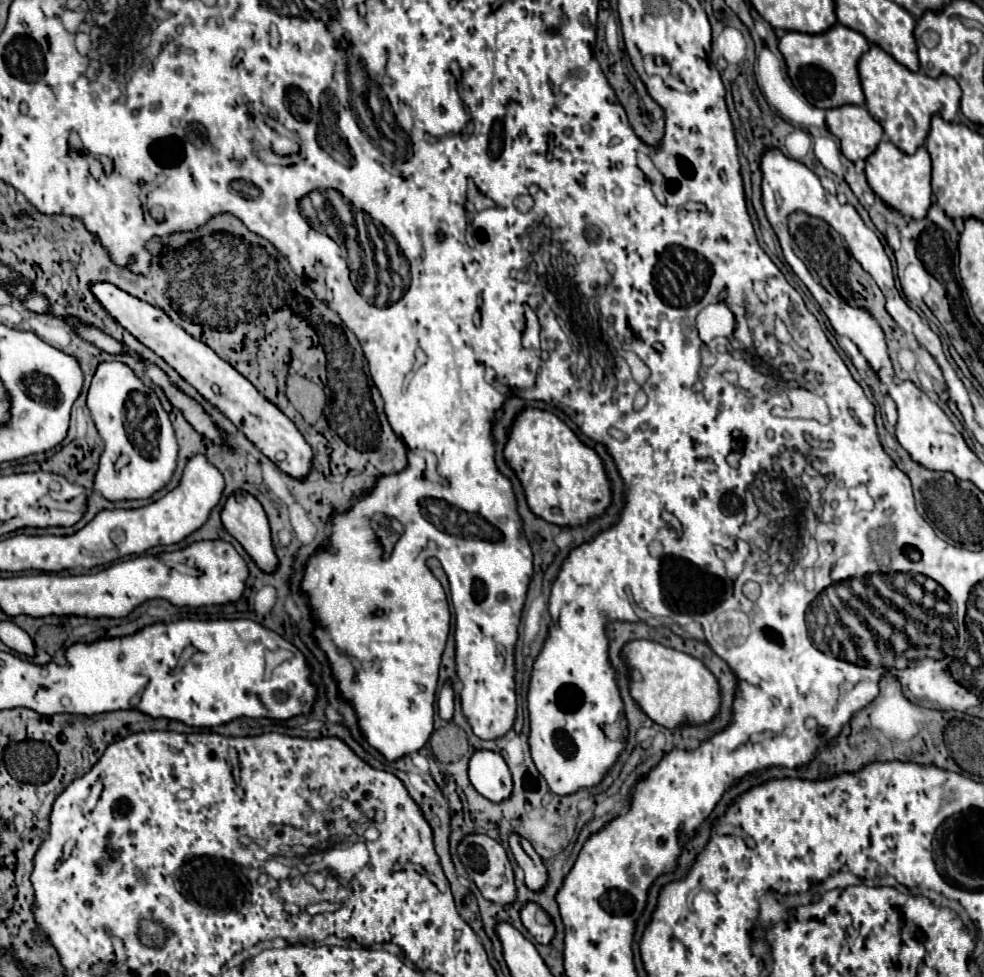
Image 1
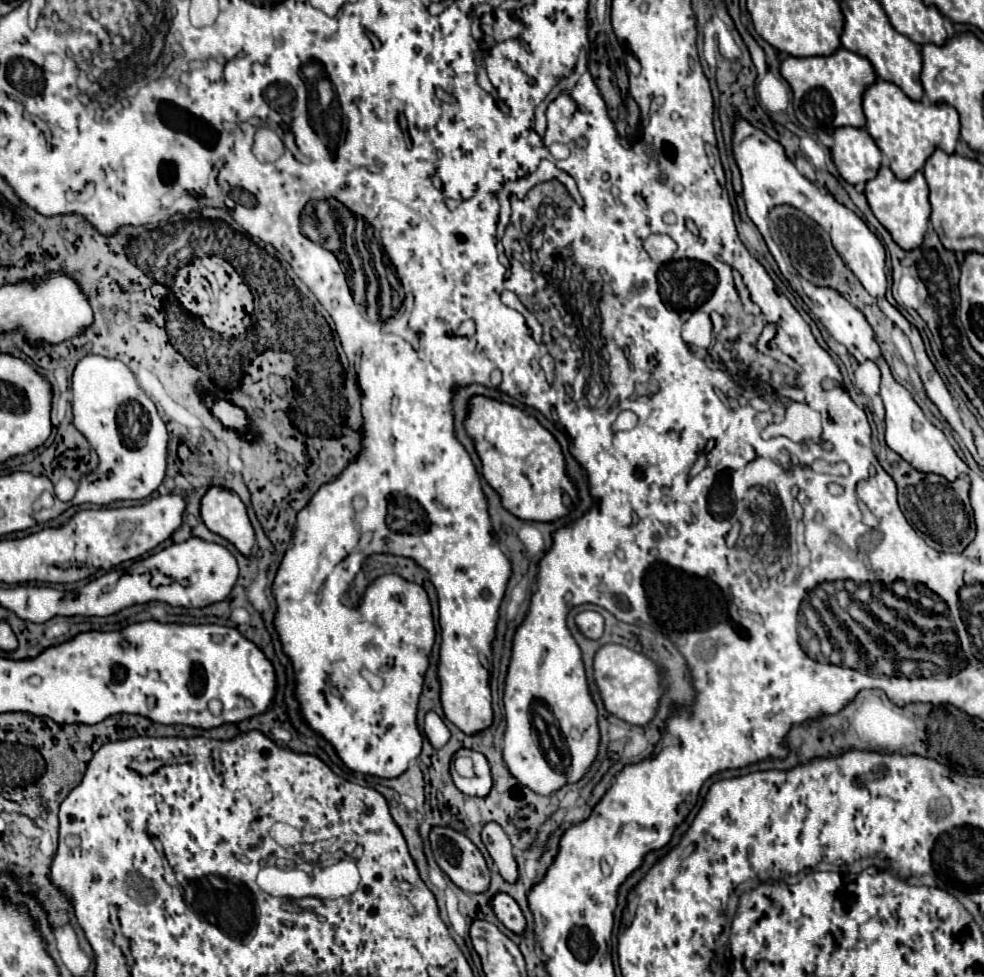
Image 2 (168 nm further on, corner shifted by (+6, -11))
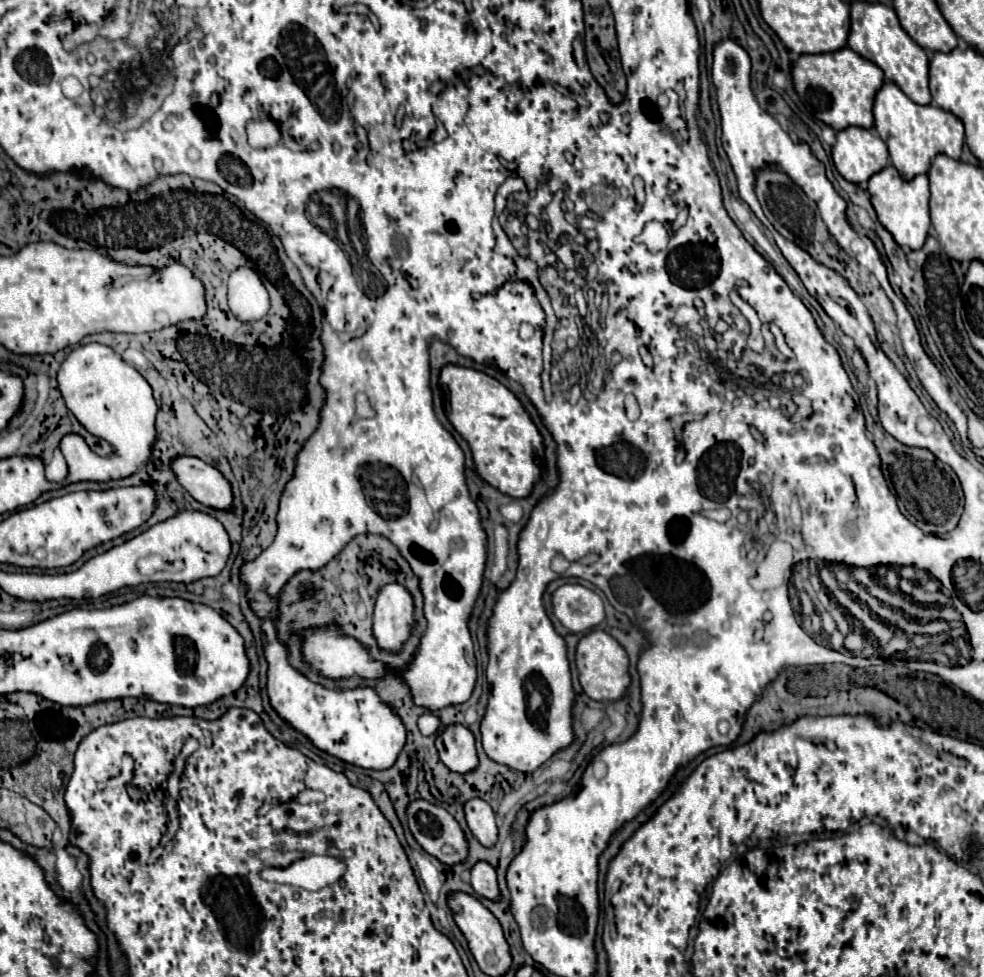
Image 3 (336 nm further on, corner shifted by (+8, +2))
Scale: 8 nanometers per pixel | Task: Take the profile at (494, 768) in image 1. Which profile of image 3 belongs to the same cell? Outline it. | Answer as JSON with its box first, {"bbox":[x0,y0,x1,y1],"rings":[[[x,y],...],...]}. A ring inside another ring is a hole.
{"bbox":[436,724,478,774],"rings":[[[452,724],[444,732],[440,732],[436,738],[436,748],[438,748],[440,760],[452,772],[468,774],[478,766],[474,734],[462,724]]]}

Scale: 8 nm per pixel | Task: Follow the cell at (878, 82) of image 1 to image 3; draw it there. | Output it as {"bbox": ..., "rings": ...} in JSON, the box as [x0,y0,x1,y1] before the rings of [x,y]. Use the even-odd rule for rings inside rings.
{"bbox":[874,80,964,180],"rings":[[[886,80],[874,96],[874,130],[886,142],[890,162],[896,166],[902,178],[910,180],[916,174],[928,172],[930,160],[936,154],[946,154],[950,158],[960,158],[964,144],[964,126],[958,116],[948,110],[942,110],[934,104],[916,104],[912,102],[894,82]]]}

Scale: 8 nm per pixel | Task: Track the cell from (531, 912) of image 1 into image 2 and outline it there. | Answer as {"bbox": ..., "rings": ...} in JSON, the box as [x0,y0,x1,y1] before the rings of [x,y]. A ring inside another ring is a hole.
{"bbox":[490,893,524,933],"rings":[[[496,893],[492,899],[490,899],[490,905],[498,917],[500,923],[504,923],[504,927],[508,927],[510,931],[514,933],[522,933],[524,931],[524,915],[520,911],[520,907],[516,905],[516,901],[506,895],[506,893]]]}

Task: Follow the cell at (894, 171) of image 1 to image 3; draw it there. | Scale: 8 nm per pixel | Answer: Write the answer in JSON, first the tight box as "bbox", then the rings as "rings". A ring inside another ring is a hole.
{"bbox":[868,164,930,250],"rings":[[[888,164],[884,170],[876,172],[868,180],[868,192],[870,192],[870,200],[872,200],[872,206],[876,210],[880,224],[894,236],[894,240],[900,246],[918,250],[924,244],[924,240],[928,236],[928,228],[930,228],[928,176],[918,174],[912,180],[904,180],[898,174],[898,170],[892,164]]]}

